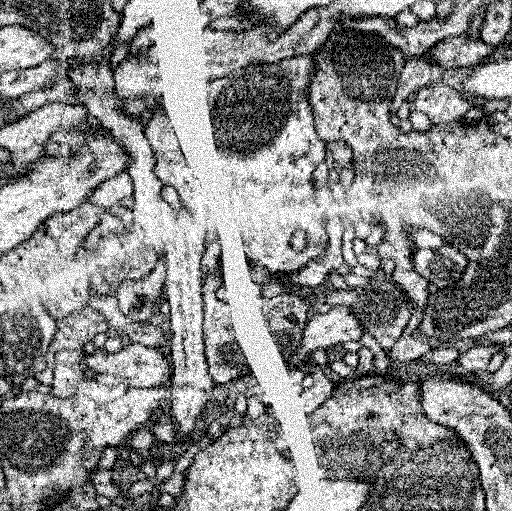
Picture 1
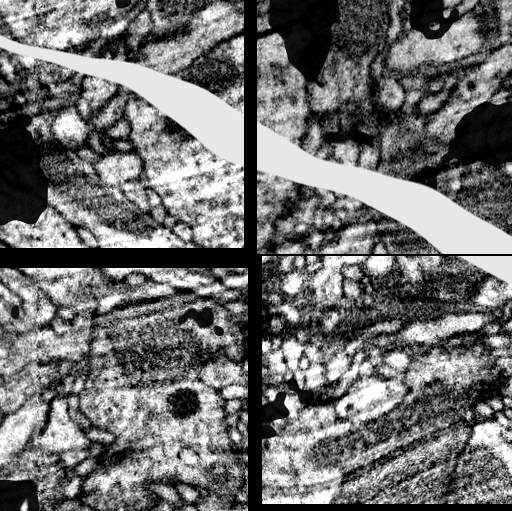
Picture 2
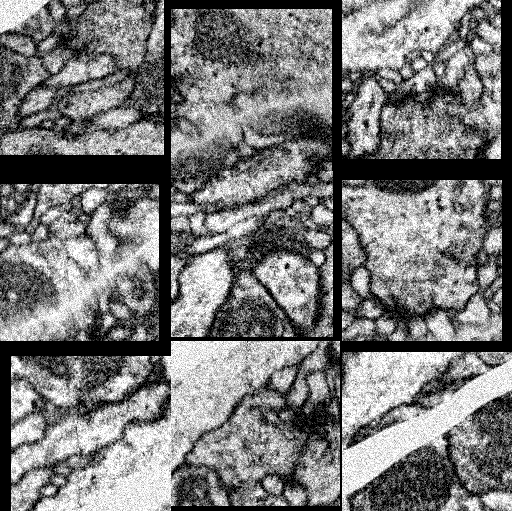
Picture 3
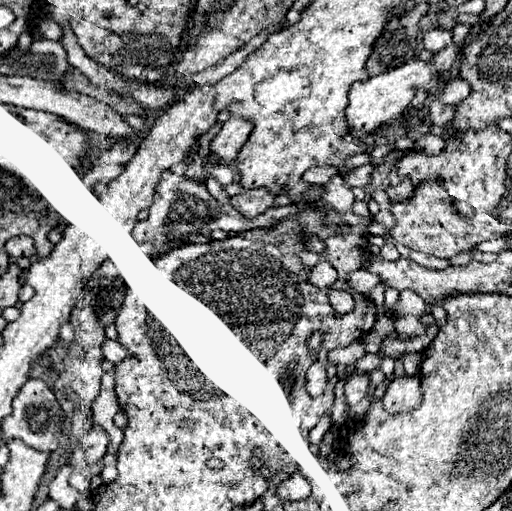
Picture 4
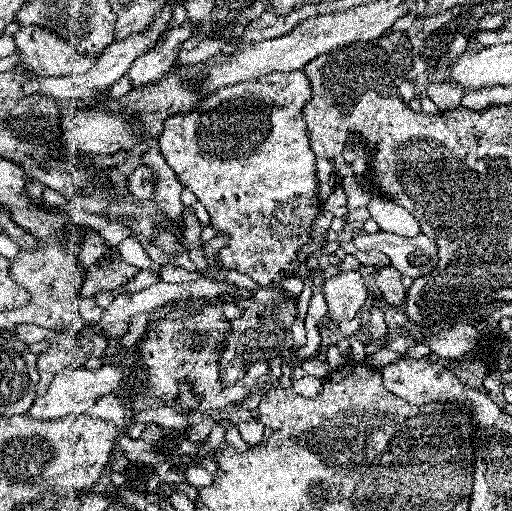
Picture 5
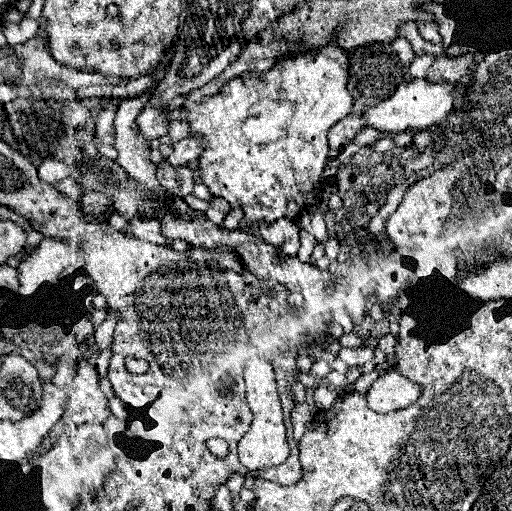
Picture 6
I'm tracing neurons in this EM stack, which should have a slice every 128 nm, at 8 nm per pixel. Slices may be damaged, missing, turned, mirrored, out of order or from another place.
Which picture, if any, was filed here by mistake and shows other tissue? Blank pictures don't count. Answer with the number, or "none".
none

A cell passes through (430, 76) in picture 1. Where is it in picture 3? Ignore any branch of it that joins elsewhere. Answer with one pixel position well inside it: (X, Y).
(40, 99)

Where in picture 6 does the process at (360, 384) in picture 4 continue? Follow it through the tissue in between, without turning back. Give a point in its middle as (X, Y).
(323, 399)

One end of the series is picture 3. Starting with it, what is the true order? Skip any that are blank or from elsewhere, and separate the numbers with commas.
3, 1, 5, 2, 6, 4

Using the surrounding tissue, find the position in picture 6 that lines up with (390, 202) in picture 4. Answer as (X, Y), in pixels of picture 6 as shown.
(352, 213)

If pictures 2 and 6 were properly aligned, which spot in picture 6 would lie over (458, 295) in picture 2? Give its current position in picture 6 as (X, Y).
(495, 288)

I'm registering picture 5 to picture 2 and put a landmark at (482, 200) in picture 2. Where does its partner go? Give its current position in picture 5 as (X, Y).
(507, 224)

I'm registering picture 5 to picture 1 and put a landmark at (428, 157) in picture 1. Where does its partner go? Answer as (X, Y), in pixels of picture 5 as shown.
(441, 139)

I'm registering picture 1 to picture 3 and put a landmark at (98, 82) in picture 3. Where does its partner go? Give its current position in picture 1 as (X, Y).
(445, 79)

